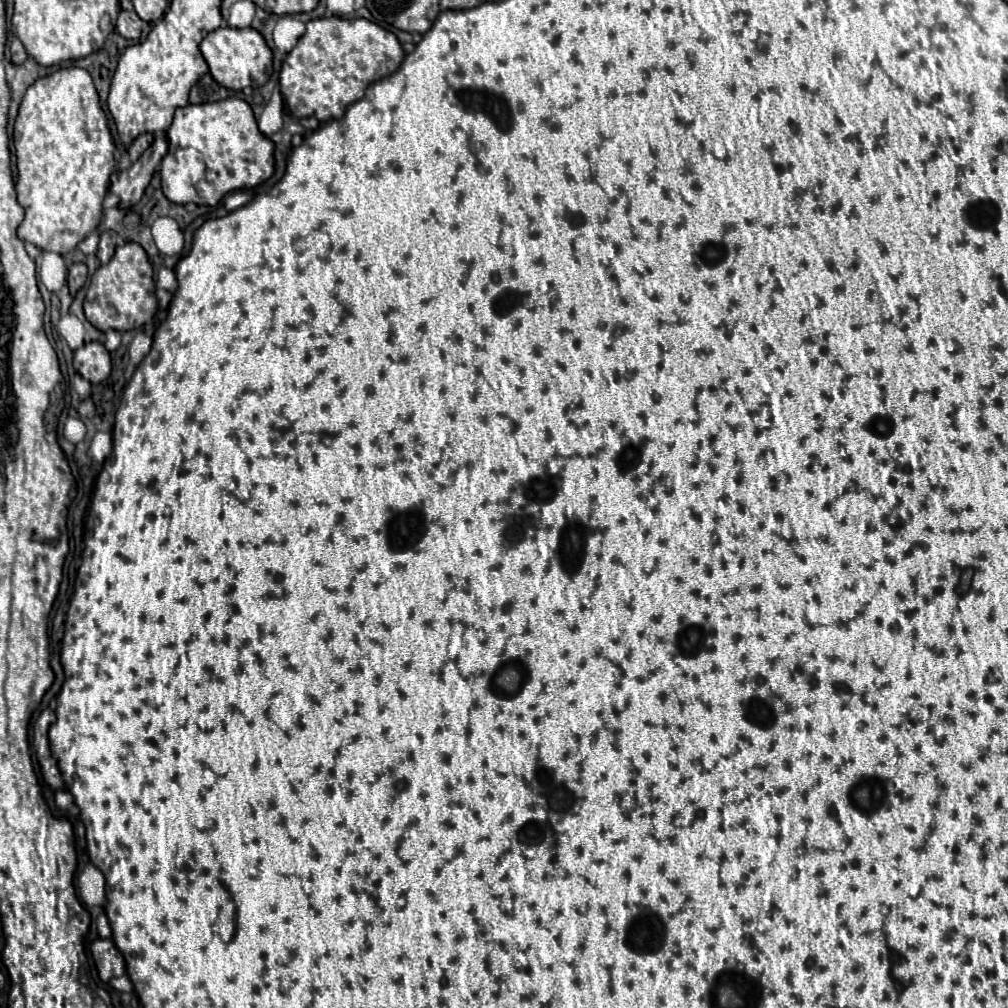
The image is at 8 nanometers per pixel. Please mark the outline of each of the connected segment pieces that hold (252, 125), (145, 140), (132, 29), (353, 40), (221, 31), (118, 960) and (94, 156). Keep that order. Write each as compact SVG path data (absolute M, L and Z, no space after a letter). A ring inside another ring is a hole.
M239 97L179 107L167 139L169 153L161 161L161 187L173 203L217 205L227 193L253 189L273 175L273 141L259 131L249 103Z
M151 133L139 135L139 137L131 143L131 147L129 147L129 159L131 159L131 161L137 161L139 155L141 155L151 143L153 143L153 135L151 135Z
M121 10L117 19L117 31L127 39L139 39L144 21L142 21L134 10Z
M341 17L313 19L307 23L305 35L283 61L279 75L281 95L297 119L341 119L349 103L361 99L371 83L395 73L403 57L405 51L399 39L373 21Z
M219 27L211 31L203 41L201 41L201 53L205 61L209 63L213 79L233 91L241 91L245 87L261 87L269 81L273 73L273 53L267 47L265 37L251 29L235 29L235 27Z
M95 939L91 943L91 955L101 981L107 983L111 977L125 975L125 959L121 957L119 949L113 945L111 939Z
M69 67L37 79L25 91L19 105L13 145L17 157L17 201L25 209L25 219L17 229L17 237L25 243L33 243L41 251L59 255L75 251L75 247L97 229L103 217L103 199L109 189L109 179L115 171L115 143L91 75L81 67Z

